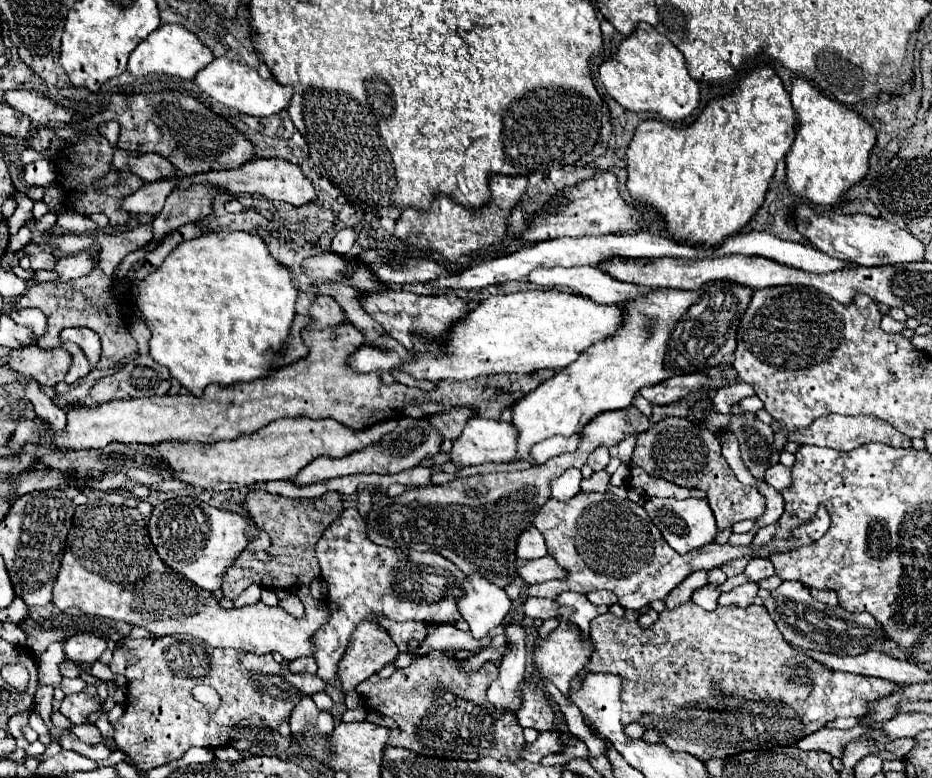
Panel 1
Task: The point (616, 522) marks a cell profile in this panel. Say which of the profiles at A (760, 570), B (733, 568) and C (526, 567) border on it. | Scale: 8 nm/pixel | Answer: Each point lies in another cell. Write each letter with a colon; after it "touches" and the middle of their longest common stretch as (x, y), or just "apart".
A: touches (760, 557)
B: touches (736, 558)
C: touches (552, 579)

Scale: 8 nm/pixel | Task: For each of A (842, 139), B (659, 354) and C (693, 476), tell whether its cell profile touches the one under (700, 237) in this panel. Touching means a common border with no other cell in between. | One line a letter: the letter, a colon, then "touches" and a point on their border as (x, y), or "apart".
A: touches (796, 124)
B: apart
C: apart

